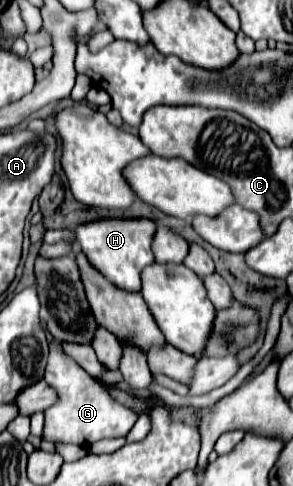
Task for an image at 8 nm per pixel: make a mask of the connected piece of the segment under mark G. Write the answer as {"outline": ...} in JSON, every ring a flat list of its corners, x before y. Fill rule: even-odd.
{"outline":[[52,340,50,342,50,354,48,354,48,366,44,380,58,390,60,400,44,412,46,424,42,432,42,440,52,444,78,444,88,448,92,442,102,438,118,438,126,436,130,428,134,426,138,414,124,408,120,402,108,396,106,388,94,380,90,374,86,374,64,350,62,342]]}

